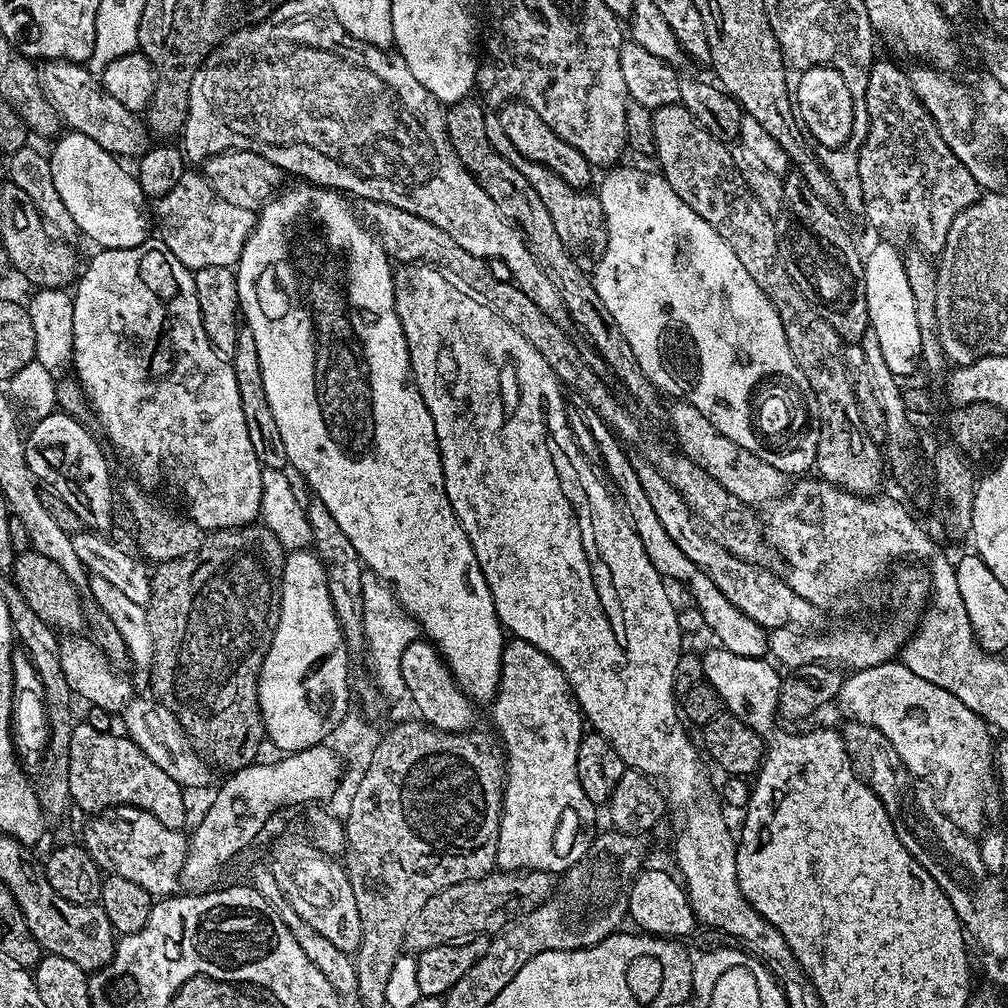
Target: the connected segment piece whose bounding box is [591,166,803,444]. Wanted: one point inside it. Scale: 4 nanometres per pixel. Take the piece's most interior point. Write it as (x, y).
(701, 330)

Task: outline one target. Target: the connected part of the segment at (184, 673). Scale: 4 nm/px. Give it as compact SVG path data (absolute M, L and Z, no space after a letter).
M257 522L247 524L245 528L223 528L217 532L208 532L197 552L186 558L178 558L165 564L155 565L152 572L150 602L146 606L150 622L150 635L154 637L154 658L150 669L150 675L152 675L151 695L162 706L166 706L166 710L170 710L170 714L174 714L174 718L178 718L182 730L191 738L196 751L217 769L225 768L225 773L228 774L257 763L259 756L256 755L260 752L260 743L263 745L266 740L260 703L258 702L258 682L260 681L262 662L270 650L270 642L274 638L274 630L278 626L278 618L280 617L280 583L284 573L285 555L286 551L278 542L278 538L263 523Z

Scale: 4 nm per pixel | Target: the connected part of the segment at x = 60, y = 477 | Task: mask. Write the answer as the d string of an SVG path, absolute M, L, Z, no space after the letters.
M59 410L52 411L48 416L39 417L39 419L37 419L34 424L36 425L34 425L33 428L29 430L29 432L27 429L26 439L24 441L26 466L30 468L37 481L42 482L45 489L51 490L54 494L58 494L58 498L62 498L62 502L66 502L66 506L70 506L70 510L74 514L78 514L80 523L85 529L95 530L101 534L107 533L109 531L107 528L112 524L112 492L114 496L114 484L112 488L112 478L108 470L108 460L106 457L104 457L104 452L102 449L100 449L99 442L96 441L86 429L84 429L85 425L81 423L81 421L77 420L74 416L66 415L65 412L61 412Z

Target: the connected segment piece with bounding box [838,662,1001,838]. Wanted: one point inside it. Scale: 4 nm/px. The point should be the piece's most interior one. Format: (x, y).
(942, 741)

